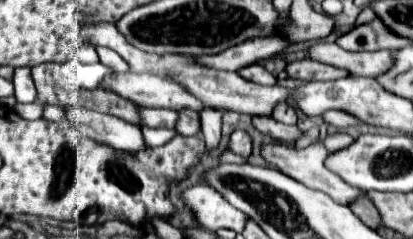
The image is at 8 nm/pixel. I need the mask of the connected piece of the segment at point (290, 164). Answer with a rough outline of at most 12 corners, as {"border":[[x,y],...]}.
{"border":[[322,142],[264,144],[262,158],[286,176],[350,204],[350,188],[324,166]]}

